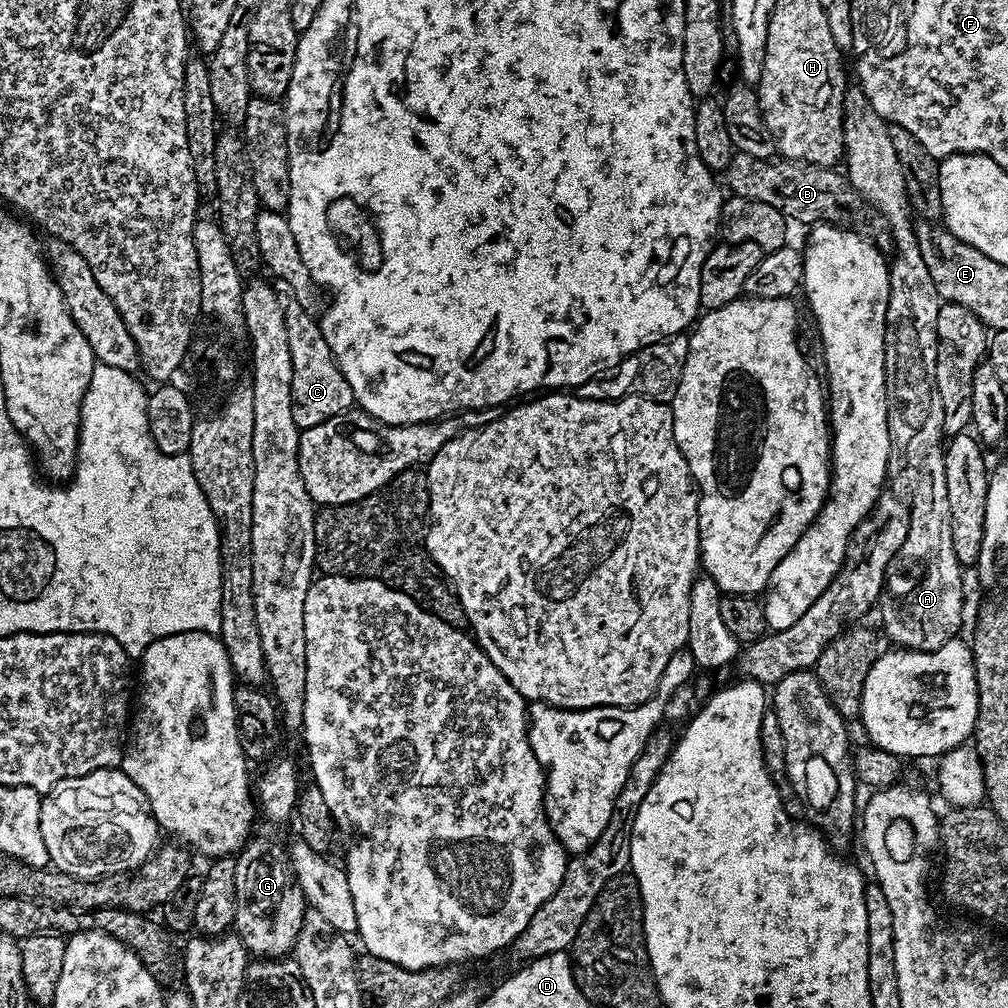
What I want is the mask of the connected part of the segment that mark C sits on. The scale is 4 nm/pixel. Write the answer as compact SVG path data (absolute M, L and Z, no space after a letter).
M277 279L274 287L286 320L286 342L290 344L294 422L297 428L303 430L340 412L348 411L354 404L352 391L339 366L336 365L317 317L311 312L302 310L302 302L298 302L292 287L285 280Z

